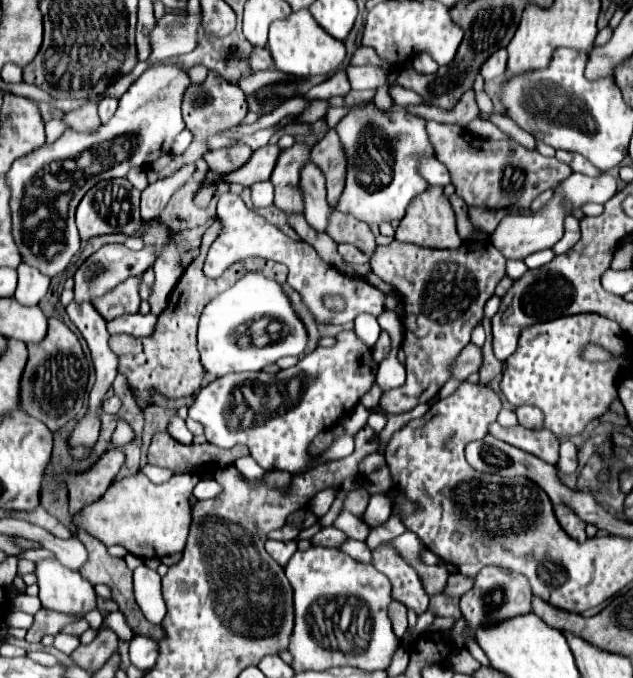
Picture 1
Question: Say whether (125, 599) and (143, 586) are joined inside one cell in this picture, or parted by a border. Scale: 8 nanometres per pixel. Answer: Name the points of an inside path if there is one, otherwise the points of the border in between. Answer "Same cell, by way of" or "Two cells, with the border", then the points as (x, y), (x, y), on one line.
Two cells, with the border (133, 571), (133, 590), (136, 603), (140, 606), (140, 609), (142, 610), (144, 617), (150, 623), (161, 625)

